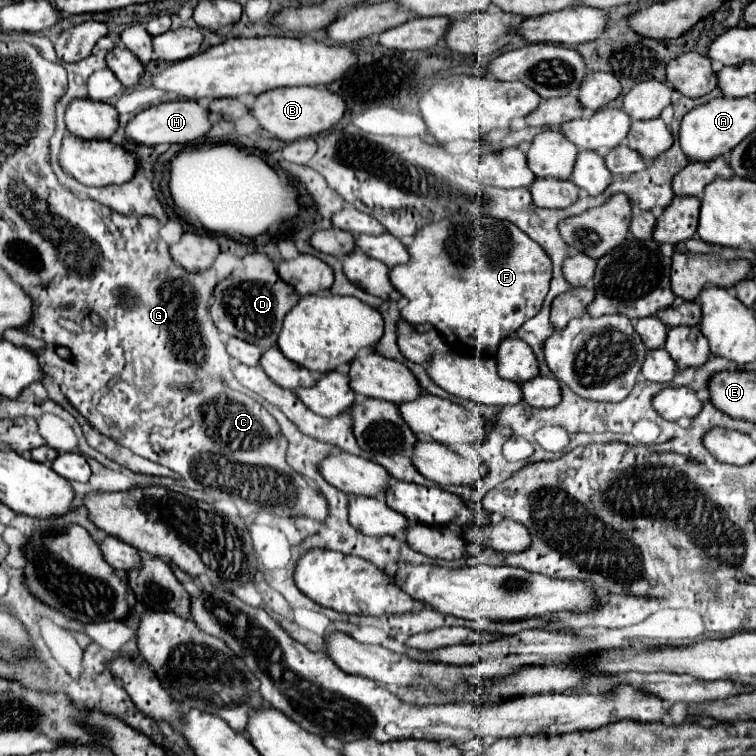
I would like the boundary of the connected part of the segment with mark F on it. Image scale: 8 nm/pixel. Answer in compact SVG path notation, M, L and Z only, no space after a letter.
M456 214L456 216L446 216L438 222L430 222L426 224L424 228L420 228L414 236L414 242L408 246L408 254L410 254L410 260L406 264L398 264L394 268L390 268L390 282L394 284L394 288L398 292L402 292L402 296L408 298L408 304L402 308L402 316L404 320L408 320L410 324L418 326L418 324L432 324L440 336L444 338L444 342L454 350L454 352L460 352L460 354L470 354L470 356L482 356L482 358L488 358L488 356L494 356L496 350L498 350L498 344L502 338L514 334L528 318L536 316L536 312L540 310L546 294L548 294L548 288L550 288L550 278L552 278L552 262L550 258L546 256L546 252L532 240L528 238L520 228L516 228L512 222L504 222L504 220L494 220L494 218L470 218L470 216L462 216L462 214Z

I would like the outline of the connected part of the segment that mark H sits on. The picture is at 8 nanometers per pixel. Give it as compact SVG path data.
M178 100L178 102L164 102L158 106L150 106L136 114L126 124L126 140L144 144L144 146L158 146L158 144L188 144L196 138L204 136L210 130L208 110L198 106L194 100Z

